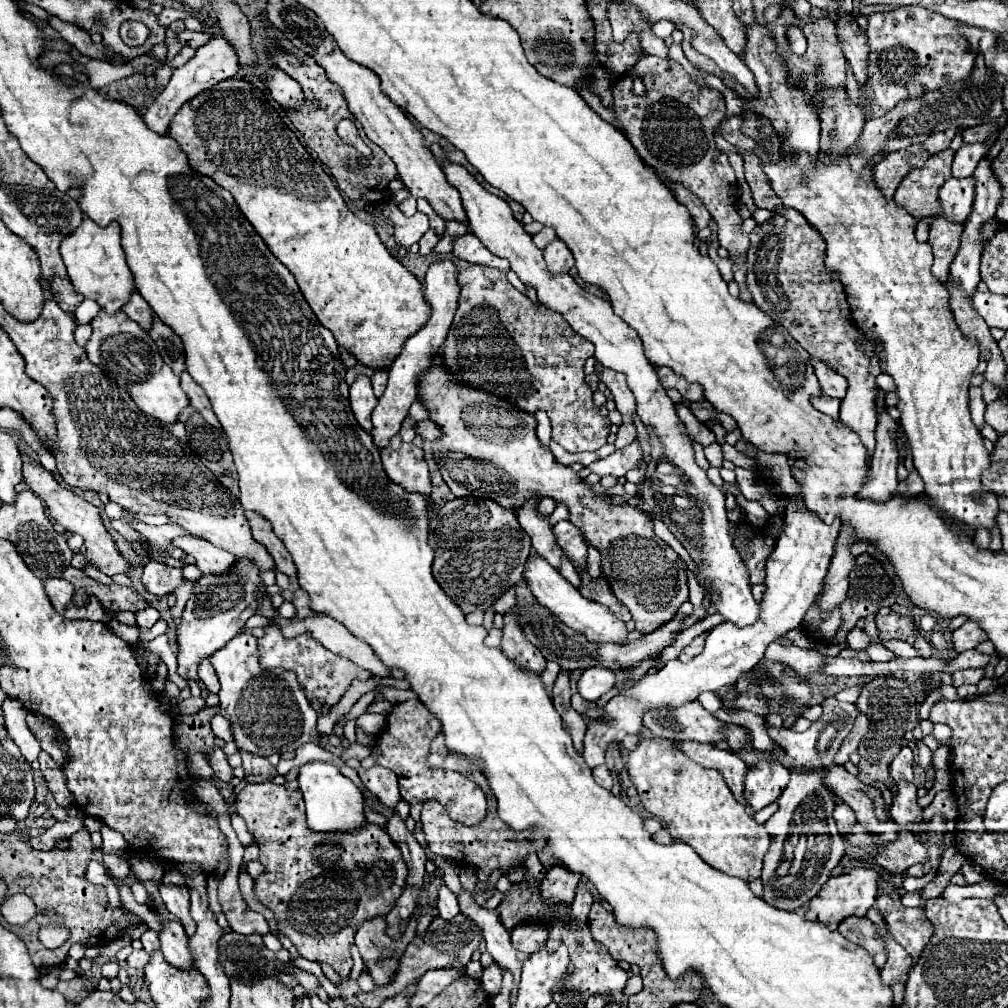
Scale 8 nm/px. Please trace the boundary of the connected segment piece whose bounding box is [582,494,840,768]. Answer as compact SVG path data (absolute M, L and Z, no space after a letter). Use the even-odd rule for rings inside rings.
M798 494L788 496L784 522L784 532L776 540L776 548L766 564L766 592L760 602L758 624L744 628L718 624L710 630L704 650L696 658L686 664L682 664L680 660L672 660L662 670L646 674L634 686L626 688L620 696L614 696L602 708L600 718L586 722L588 730L584 736L582 758L590 768L604 764L604 752L608 744L622 742L628 734L640 736L644 712L668 706L682 706L698 698L700 692L726 692L726 688L734 686L740 672L752 670L754 664L764 658L764 652L770 642L802 626L802 616L820 594L824 578L828 574L830 558L834 554L834 542L840 530L840 520L836 520L832 526L826 526L818 516L814 516L814 512L806 508L802 496Z

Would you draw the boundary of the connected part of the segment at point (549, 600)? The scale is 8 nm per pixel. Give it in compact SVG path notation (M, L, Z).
M532 554L530 558L530 564L526 564L526 582L530 584L530 590L534 592L536 600L540 606L548 608L556 618L560 618L568 628L572 628L574 632L586 636L588 642L592 644L606 644L606 642L612 642L612 644L626 644L626 634L628 634L628 628L626 628L626 622L618 620L608 608L596 604L596 602L590 602L588 598L584 598L556 568L552 568L542 556L538 554Z

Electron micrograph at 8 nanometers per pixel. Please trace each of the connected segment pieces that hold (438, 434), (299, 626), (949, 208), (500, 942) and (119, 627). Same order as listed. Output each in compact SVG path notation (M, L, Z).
M422 420L422 422L418 422L418 436L422 436L428 442L434 442L434 440L442 438L442 428L438 424L434 424L432 420Z
M326 614L308 616L306 620L278 618L278 620L274 620L274 624L284 628L286 638L294 638L302 632L312 632L312 636L320 644L324 644L328 650L352 660L354 664L358 664L364 670L370 670L378 678L384 678L390 672L382 662L378 662L378 656L374 656L372 648L366 642L352 636L342 624L338 624L336 620L332 620Z
M974 176L966 178L950 178L940 188L942 200L942 216L952 218L954 222L964 222L972 210L976 196L976 180Z
M462 888L460 892L456 892L458 904L460 904L460 912L472 920L474 924L478 924L478 928L482 930L482 936L486 940L486 950L488 954L506 970L512 972L514 976L514 986L512 989L512 1004L516 1001L518 985L521 979L522 960L526 958L524 952L516 950L510 942L510 932L504 928L498 910L490 910L490 908L482 908L476 900L474 894L466 888Z
M112 618L112 620L108 622L108 628L112 628L112 630L114 630L124 642L128 642L128 644L136 644L138 638L140 638L140 628L136 628L136 626L126 626L126 624L118 622L116 618Z

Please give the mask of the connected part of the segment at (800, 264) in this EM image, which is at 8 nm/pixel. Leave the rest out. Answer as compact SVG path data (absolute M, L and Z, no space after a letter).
M784 208L776 212L772 220L758 224L750 232L750 242L746 280L754 304L772 320L782 324L804 350L816 354L848 380L850 386L840 406L840 422L860 436L868 456L872 456L876 450L874 432L878 424L874 406L878 386L874 378L882 370L878 368L876 354L868 358L856 348L860 330L850 316L842 282L832 270L826 270L826 240L804 220L802 214L792 208Z

